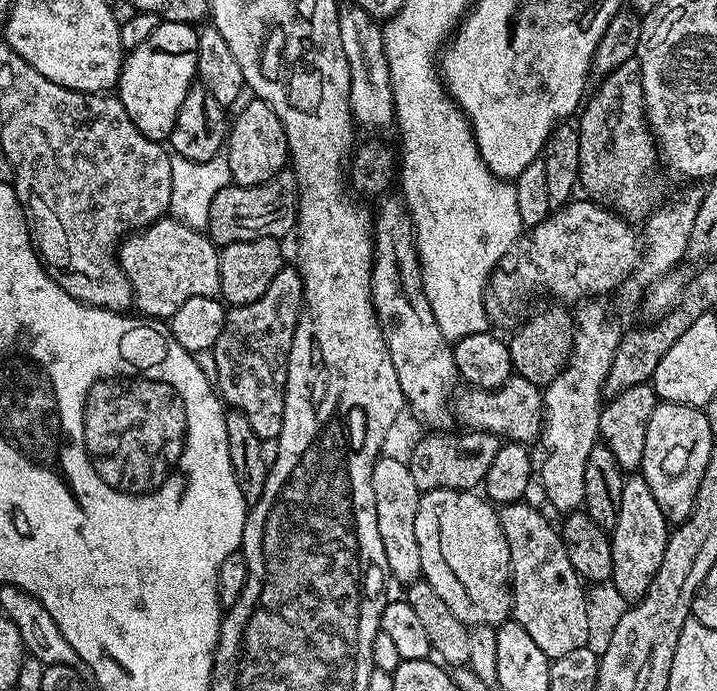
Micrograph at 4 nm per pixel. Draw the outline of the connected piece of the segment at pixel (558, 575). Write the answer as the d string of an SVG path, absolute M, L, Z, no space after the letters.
M517 502L505 504L499 509L500 525L506 534L510 558L512 559L512 611L514 619L518 621L534 638L542 650L542 654L548 656L549 661L562 658L570 654L570 650L578 650L588 644L588 623L586 622L585 587L582 585L582 577L574 570L570 558L566 554L563 535L552 529L552 524L539 509L531 508L528 504Z

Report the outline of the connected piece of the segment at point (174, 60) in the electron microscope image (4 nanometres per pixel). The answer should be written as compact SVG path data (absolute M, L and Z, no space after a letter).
M161 22L158 30L142 42L142 46L131 49L125 55L120 69L118 99L130 114L130 122L146 134L146 138L167 141L174 130L178 110L186 102L186 94L194 86L196 75L196 51L199 31L191 24Z

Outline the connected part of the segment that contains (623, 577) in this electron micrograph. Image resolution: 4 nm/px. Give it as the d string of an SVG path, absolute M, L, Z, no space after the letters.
M632 474L623 481L618 503L620 509L616 515L616 527L610 532L612 542L610 582L616 587L618 594L622 594L625 603L635 604L643 600L647 590L650 589L650 584L654 582L654 574L658 573L658 568L662 565L670 524L664 511L658 506L654 494L650 494L650 486L646 486L643 475Z

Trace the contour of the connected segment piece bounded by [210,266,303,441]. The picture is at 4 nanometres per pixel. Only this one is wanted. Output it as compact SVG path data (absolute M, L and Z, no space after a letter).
M292 266L281 268L262 298L225 311L222 334L218 334L216 344L210 349L212 364L216 367L214 384L223 403L241 412L261 441L279 437L282 430L288 355L300 317L302 295L299 271Z

